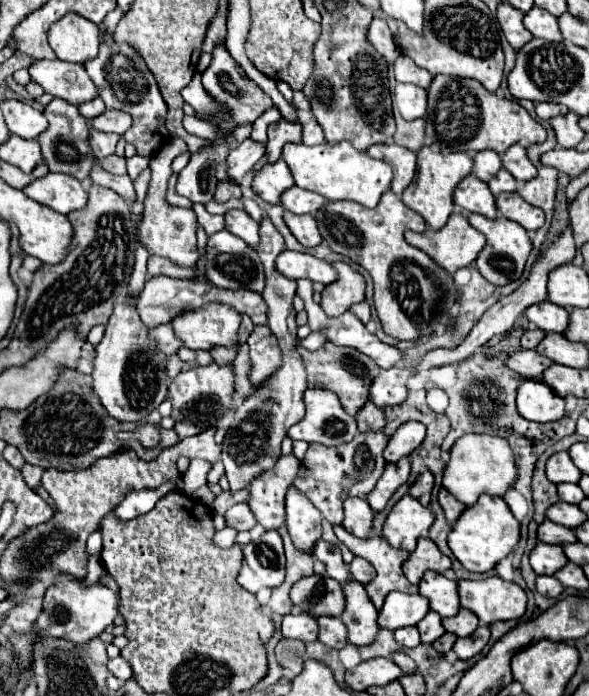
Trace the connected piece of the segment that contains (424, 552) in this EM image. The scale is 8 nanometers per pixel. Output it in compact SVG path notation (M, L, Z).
M418 538L416 550L410 554L410 558L404 564L404 574L412 584L418 584L426 570L442 574L448 568L450 568L450 558L444 556L430 538Z

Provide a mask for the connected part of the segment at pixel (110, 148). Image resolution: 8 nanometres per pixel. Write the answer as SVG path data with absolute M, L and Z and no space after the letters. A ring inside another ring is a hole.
M90 130L90 146L94 150L94 156L106 158L106 156L113 155L120 138L122 136L118 136L118 134L104 134L98 130Z

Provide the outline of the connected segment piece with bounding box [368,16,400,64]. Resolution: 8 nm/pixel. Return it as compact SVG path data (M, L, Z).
M376 16L376 18L372 20L370 30L368 30L368 40L370 40L370 44L386 58L388 64L392 64L392 62L398 58L400 48L398 48L398 44L396 44L394 34L390 32L388 24L386 24L382 18Z

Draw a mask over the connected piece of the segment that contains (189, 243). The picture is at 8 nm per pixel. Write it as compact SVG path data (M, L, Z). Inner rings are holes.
M174 138L170 142L166 142L152 158L150 158L150 168L152 168L152 180L150 180L150 188L144 200L144 218L142 224L138 226L138 236L142 240L142 244L146 246L146 250L150 254L158 254L164 258L170 258L174 264L180 266L194 266L200 258L198 248L196 248L196 214L194 210L186 210L186 208L174 208L168 206L164 196L166 196L166 186L168 186L168 178L172 174L172 160L186 152L188 146Z

